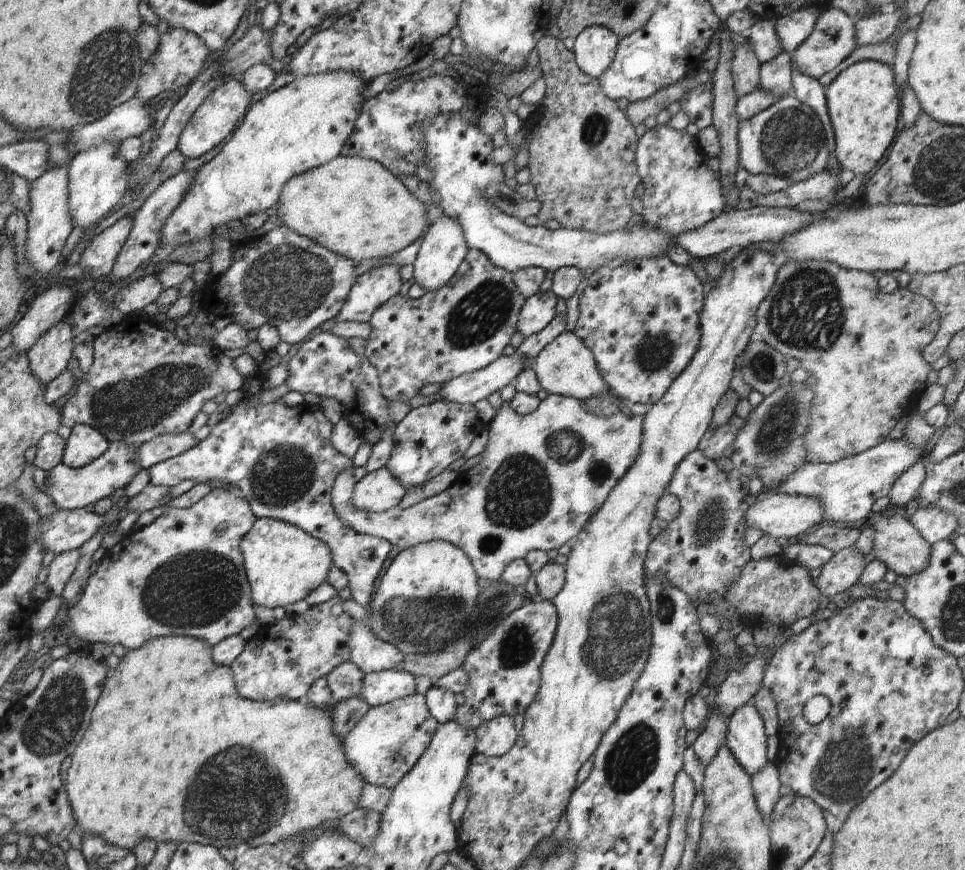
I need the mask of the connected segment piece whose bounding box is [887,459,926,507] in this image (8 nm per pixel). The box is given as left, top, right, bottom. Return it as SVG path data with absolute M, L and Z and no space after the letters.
M918 459L908 470L905 470L891 486L887 497L891 504L904 506L919 494L919 488L926 478L924 460Z

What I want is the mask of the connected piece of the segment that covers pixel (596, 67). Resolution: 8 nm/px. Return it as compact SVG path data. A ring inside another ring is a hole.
M603 26L584 29L572 49L576 64L587 75L598 78L614 60L619 40L617 34Z

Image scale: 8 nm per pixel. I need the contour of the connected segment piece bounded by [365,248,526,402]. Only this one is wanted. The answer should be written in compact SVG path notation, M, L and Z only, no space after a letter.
M470 248L456 274L444 286L428 291L418 299L396 295L387 300L369 320L371 332L365 348L365 356L378 371L386 400L408 402L423 386L443 385L499 359L517 331L519 312L525 300L514 284L513 273L497 267L481 250Z

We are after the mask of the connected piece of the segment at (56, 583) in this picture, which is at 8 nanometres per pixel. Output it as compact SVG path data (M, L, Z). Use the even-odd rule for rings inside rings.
M74 549L65 553L60 553L45 566L42 580L50 588L48 598L61 596L64 587L70 577L75 573L76 567L81 559L81 550Z

